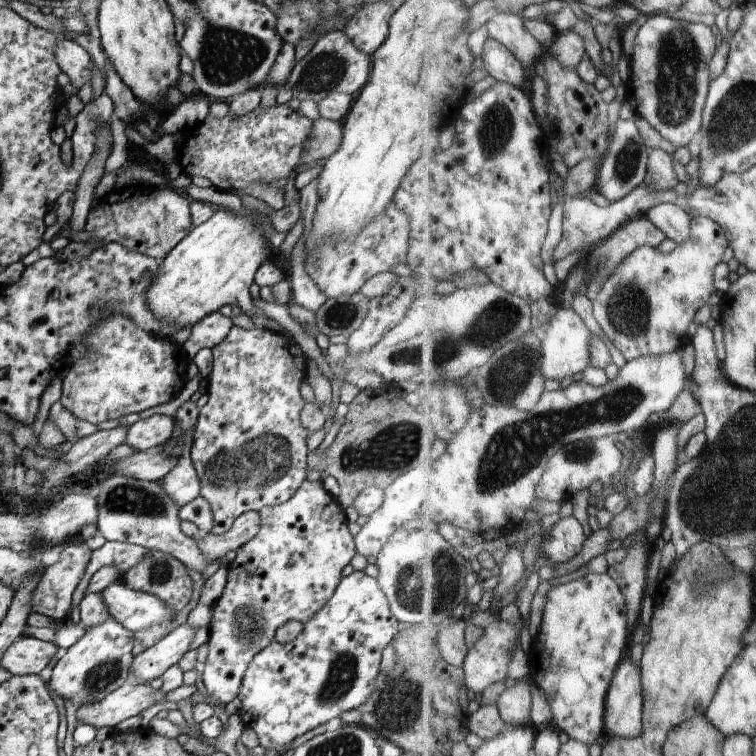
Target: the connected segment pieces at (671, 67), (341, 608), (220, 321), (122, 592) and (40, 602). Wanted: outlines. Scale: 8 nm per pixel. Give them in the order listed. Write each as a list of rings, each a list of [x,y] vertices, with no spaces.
[[[664,12],[651,15],[636,36],[636,47],[630,63],[634,73],[627,86],[630,91],[628,100],[635,112],[644,116],[659,131],[659,136],[672,143],[673,148],[687,147],[703,129],[705,108],[714,78],[712,58],[718,52],[720,43],[712,26],[676,18]]]
[[[354,571],[352,574],[343,577],[339,580],[332,598],[328,599],[328,604],[325,604],[311,619],[304,621],[303,629],[295,639],[292,639],[292,642],[280,644],[274,640],[265,649],[255,654],[255,657],[252,659],[243,676],[239,692],[242,707],[238,712],[240,713],[244,727],[250,727],[252,730],[255,730],[260,744],[264,748],[278,748],[278,746],[292,742],[295,738],[298,738],[298,736],[302,736],[302,734],[308,732],[308,730],[312,730],[312,728],[316,728],[316,726],[320,726],[320,724],[330,722],[330,720],[334,720],[334,718],[340,718],[340,716],[342,716],[344,712],[348,712],[348,710],[359,708],[375,691],[375,684],[380,672],[379,666],[380,662],[382,662],[382,652],[384,652],[386,646],[389,646],[393,636],[397,633],[397,628],[398,620],[392,614],[388,597],[380,588],[376,578],[366,575],[364,571]]]
[[[220,311],[207,315],[194,324],[189,340],[184,344],[190,359],[201,348],[213,348],[222,342],[233,325],[232,319],[222,315]]]
[[[123,580],[110,583],[101,595],[108,612],[132,632],[152,628],[177,613],[162,599],[130,588]]]
[[[80,540],[69,541],[62,550],[59,560],[47,566],[39,583],[31,592],[31,612],[52,617],[56,622],[62,623],[69,614],[72,606],[72,593],[81,581],[86,565],[91,559],[89,548]]]

